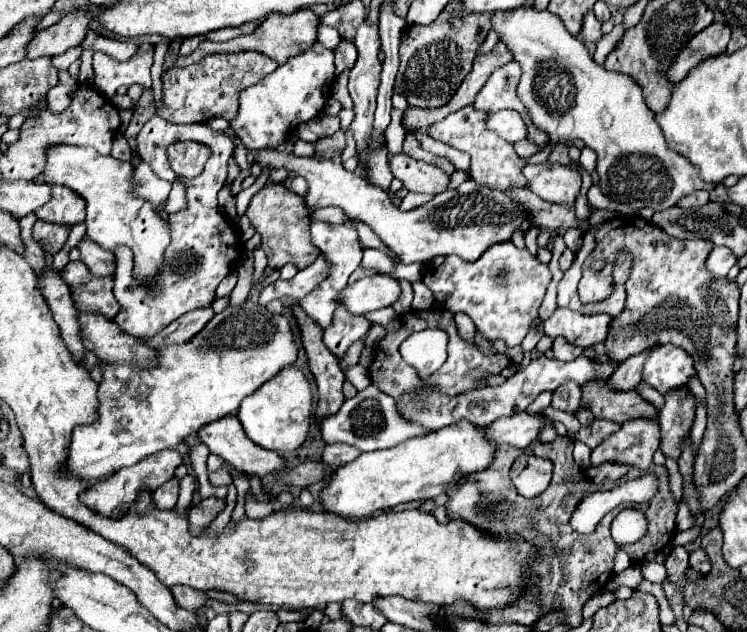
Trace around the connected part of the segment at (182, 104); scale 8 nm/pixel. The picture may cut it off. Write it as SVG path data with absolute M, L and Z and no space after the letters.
M256 52L208 54L192 66L170 68L162 74L162 106L158 106L156 112L166 122L174 124L196 124L212 118L224 118L230 122L236 114L240 92L260 82L262 76L270 74L274 68L278 68L276 62Z

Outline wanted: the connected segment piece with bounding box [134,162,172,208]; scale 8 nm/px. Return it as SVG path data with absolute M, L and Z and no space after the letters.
M140 162L140 164L136 166L136 170L134 170L134 180L136 180L136 184L138 184L138 188L136 188L138 196L150 200L154 208L160 206L162 202L166 202L172 184L160 180L160 178L150 170L150 166L146 166L146 162Z

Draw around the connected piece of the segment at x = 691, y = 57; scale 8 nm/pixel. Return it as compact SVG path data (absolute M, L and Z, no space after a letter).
M720 22L710 24L706 30L702 30L702 34L696 34L690 40L690 44L678 54L676 62L668 70L670 74L666 74L666 76L674 84L682 82L682 78L686 78L690 74L690 70L696 68L702 60L726 52L728 42L730 42L730 28Z

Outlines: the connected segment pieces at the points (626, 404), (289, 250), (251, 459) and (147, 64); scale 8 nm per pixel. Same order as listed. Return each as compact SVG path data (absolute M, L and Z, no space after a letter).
M608 382L582 386L582 406L596 418L620 424L630 418L658 418L658 410L642 400L636 390L610 390Z
M268 180L266 186L250 200L246 216L250 218L256 232L260 232L262 236L262 248L268 256L270 268L282 268L284 264L292 262L294 266L298 266L298 270L302 270L318 258L320 250L310 242L310 222L304 198L288 190L284 182Z
M226 416L224 420L218 420L218 422L210 422L206 426L202 426L202 430L198 430L198 436L200 440L210 448L212 454L224 458L226 464L234 466L236 470L242 470L250 476L258 476L258 478L264 478L268 474L278 474L282 470L286 470L286 464L284 464L284 458L278 454L278 452L272 452L272 450L262 450L262 446L250 442L250 438L246 438L244 430L242 430L242 424L238 422L236 416Z
M140 44L136 54L126 60L118 62L108 54L94 52L94 86L98 92L112 98L120 86L142 84L150 88L150 68L152 68L152 44Z

